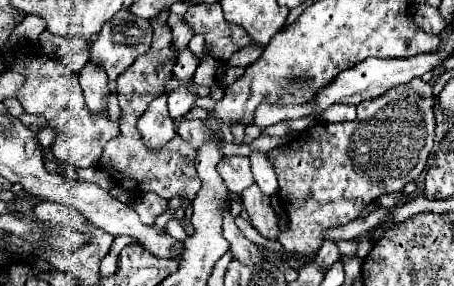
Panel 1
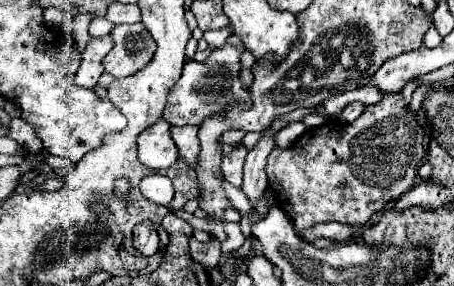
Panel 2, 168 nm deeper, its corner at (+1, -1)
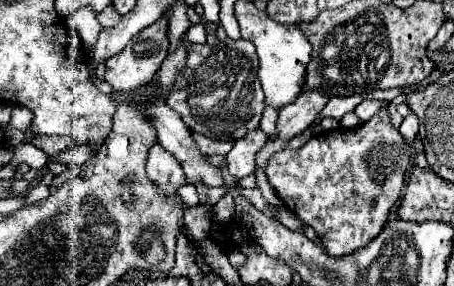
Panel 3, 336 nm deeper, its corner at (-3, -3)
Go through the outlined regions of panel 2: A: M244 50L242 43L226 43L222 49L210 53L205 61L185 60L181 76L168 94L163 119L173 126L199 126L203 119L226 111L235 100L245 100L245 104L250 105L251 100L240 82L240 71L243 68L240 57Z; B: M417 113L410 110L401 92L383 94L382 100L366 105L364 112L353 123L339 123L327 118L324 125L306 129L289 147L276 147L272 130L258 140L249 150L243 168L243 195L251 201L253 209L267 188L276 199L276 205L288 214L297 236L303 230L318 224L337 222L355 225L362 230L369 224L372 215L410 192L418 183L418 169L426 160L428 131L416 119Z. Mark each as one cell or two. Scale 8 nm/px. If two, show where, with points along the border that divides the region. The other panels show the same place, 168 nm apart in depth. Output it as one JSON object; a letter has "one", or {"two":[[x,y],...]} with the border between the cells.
{"A":"one","B":{"two":[[275,146],[267,155],[264,165],[269,187]]}}

